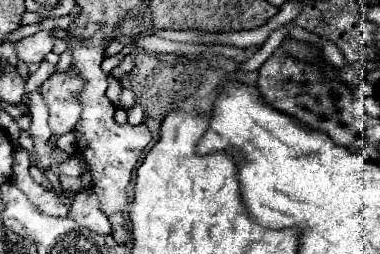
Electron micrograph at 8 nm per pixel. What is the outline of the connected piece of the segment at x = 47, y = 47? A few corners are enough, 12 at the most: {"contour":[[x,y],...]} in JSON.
{"contour":[[38,31],[16,43],[16,55],[40,63],[52,51],[54,37]]}

